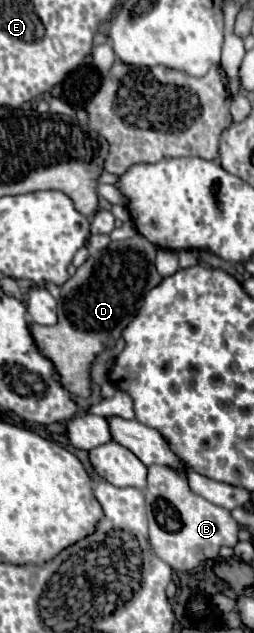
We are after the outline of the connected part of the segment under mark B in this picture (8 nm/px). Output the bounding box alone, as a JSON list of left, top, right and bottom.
[146,466,238,572]

